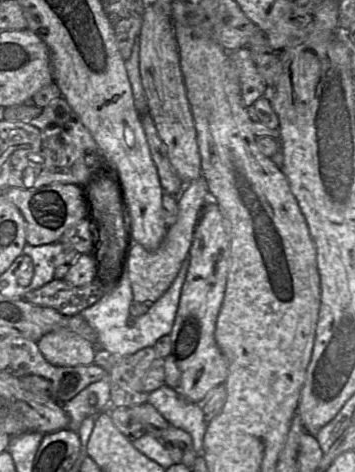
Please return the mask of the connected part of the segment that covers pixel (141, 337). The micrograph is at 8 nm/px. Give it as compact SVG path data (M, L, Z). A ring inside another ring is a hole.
M186 259L167 291L156 302L152 303L147 312L140 316L133 317L130 313L133 294L129 279L124 277L114 289L106 291L99 301L81 311L79 315L88 322L97 334L97 349L104 349L126 357L142 348L153 347L160 337L169 335L174 324L187 271L188 260Z

